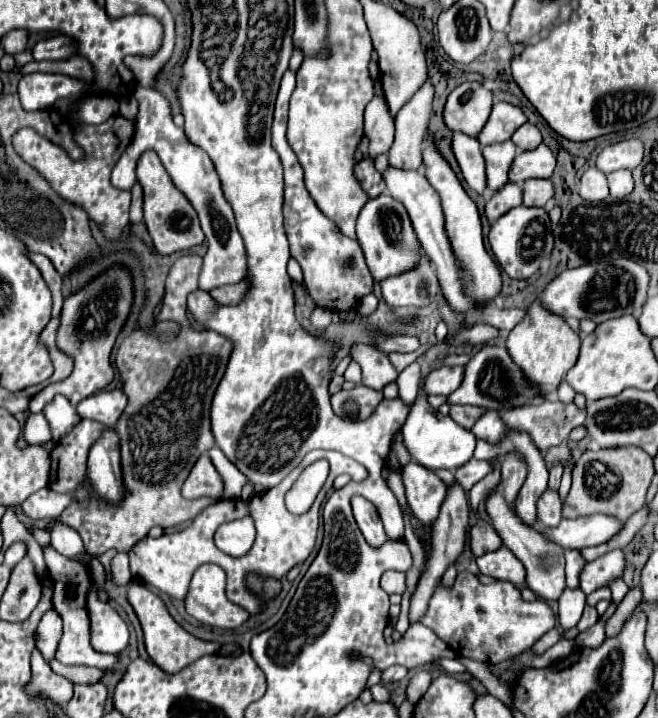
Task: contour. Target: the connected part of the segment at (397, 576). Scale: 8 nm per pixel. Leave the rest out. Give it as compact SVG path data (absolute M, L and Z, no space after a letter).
M385 571L381 577L381 589L385 593L395 593L395 591L405 591L405 573L399 571Z

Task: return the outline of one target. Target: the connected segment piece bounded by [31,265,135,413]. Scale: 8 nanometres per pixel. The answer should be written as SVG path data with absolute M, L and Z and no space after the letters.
M115 265L101 275L97 275L91 283L81 287L79 291L71 293L63 301L61 309L61 323L57 329L57 347L73 357L73 373L57 383L47 385L33 397L31 411L41 411L47 401L51 401L57 393L69 397L73 405L77 405L81 399L105 389L113 381L113 367L111 367L111 351L113 345L127 323L127 317L131 313L135 299L135 287L133 287L133 275L125 265Z

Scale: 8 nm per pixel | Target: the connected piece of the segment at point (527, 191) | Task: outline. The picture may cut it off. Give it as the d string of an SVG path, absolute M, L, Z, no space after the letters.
M527 179L523 183L523 205L527 207L545 207L553 197L553 185L549 179Z

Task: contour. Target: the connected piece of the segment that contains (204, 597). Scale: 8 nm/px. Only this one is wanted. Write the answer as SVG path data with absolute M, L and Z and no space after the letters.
M201 565L185 599L187 613L201 623L219 629L237 629L249 613L225 597L225 571L219 565Z

